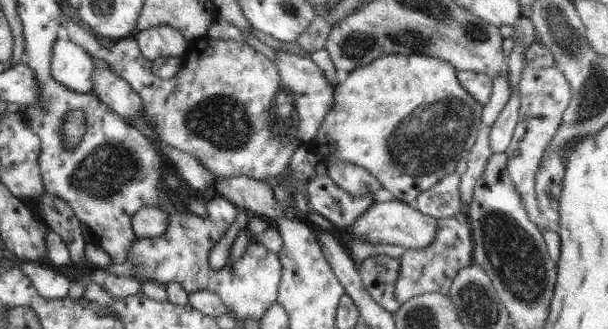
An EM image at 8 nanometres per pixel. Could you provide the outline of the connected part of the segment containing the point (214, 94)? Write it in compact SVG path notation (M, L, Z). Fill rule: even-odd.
M64 18L61 25L66 29L71 43L85 49L94 60L104 60L114 74L130 84L130 87L142 98L145 121L153 127L163 147L170 145L184 153L190 153L215 177L240 177L242 175L263 181L266 177L276 177L284 173L289 166L290 157L296 148L302 145L302 140L294 136L282 135L281 143L272 133L274 123L274 100L277 92L283 88L280 74L267 56L254 50L247 43L234 39L216 39L204 37L190 43L186 55L182 58L180 71L172 79L159 79L150 73L150 62L138 53L134 37L120 38L108 48L98 41L80 25Z

